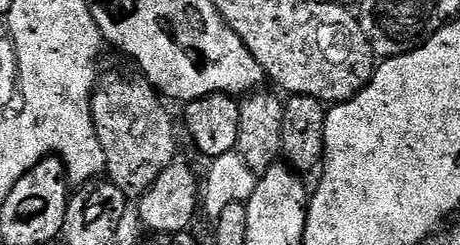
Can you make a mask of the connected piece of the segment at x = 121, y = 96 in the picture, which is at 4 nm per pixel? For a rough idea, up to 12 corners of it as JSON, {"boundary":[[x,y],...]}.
{"boundary":[[144,78],[90,98],[106,177],[140,199],[177,156]]}

